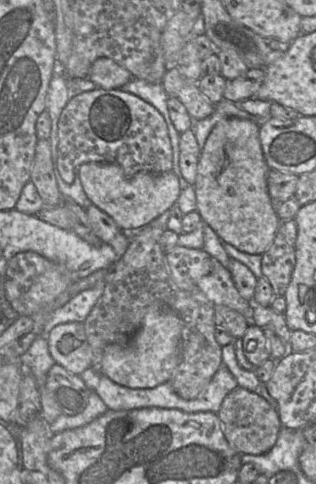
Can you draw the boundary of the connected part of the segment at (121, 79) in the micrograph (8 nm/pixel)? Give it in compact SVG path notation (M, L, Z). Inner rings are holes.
M100 57L94 61L88 79L103 89L120 89L133 79L131 73L114 60Z

